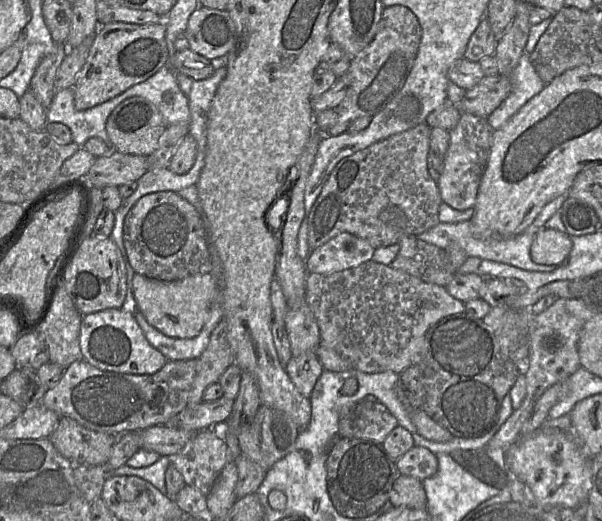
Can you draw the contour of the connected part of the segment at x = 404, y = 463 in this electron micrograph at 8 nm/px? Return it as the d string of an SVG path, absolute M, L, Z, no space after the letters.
M415 445L396 461L396 466L400 474L422 482L436 475L438 460L436 455L427 448Z

